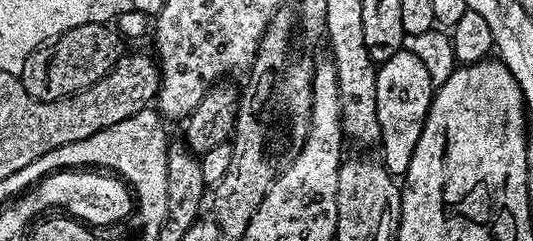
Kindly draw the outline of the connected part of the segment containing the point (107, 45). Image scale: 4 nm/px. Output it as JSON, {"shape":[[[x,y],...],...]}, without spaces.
{"shape":[[[100,22],[80,24],[26,57],[20,75],[24,88],[28,96],[41,102],[55,102],[79,94],[101,80],[124,57],[122,44],[124,42],[117,29],[109,25]]]}

